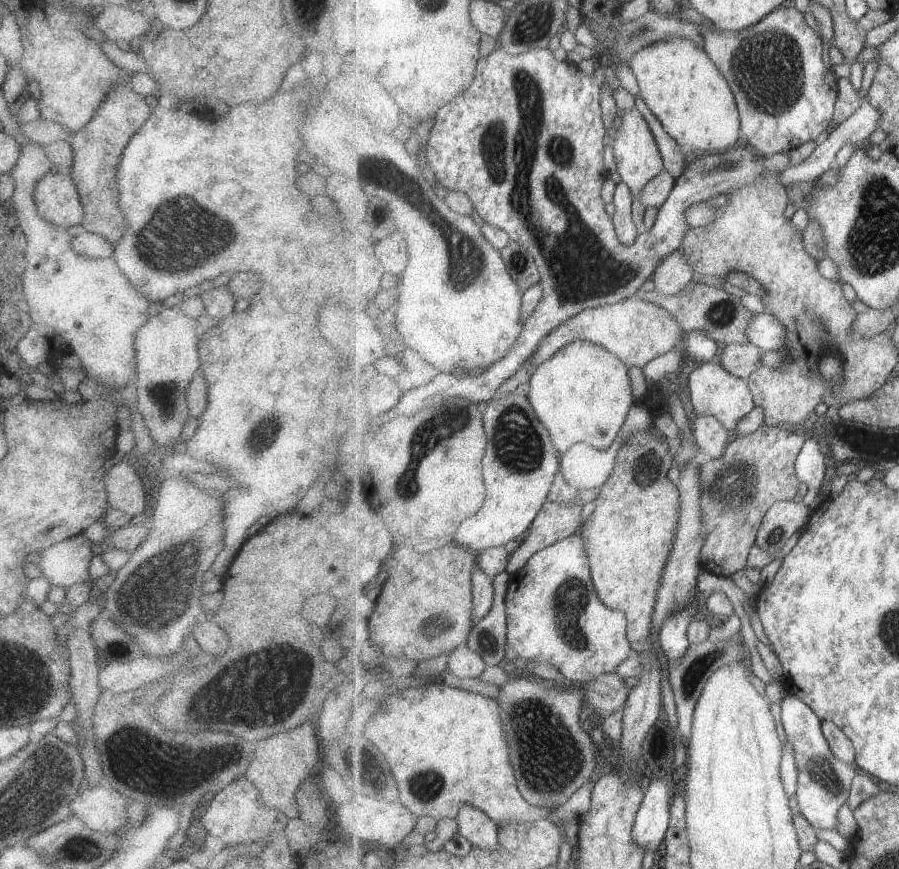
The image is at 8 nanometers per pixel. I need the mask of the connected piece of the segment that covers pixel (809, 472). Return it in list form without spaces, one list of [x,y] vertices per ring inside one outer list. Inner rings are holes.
[[[817,435],[809,436],[796,461],[796,474],[799,481],[808,487],[809,495],[819,490],[830,465],[828,456],[821,454],[822,444]]]

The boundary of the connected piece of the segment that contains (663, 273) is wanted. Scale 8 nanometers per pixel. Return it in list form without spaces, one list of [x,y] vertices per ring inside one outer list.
[[[681,250],[671,253],[659,264],[651,277],[654,289],[663,295],[679,295],[685,286],[693,279],[697,279],[694,269],[686,260]]]

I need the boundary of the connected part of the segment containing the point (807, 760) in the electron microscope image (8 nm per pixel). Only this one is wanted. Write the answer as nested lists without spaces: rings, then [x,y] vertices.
[[[788,695],[781,703],[782,726],[786,737],[795,748],[799,768],[797,799],[800,812],[817,831],[838,828],[839,810],[847,803],[851,782],[857,770],[850,763],[839,761],[831,751],[830,743],[822,730],[822,719],[799,696]]]

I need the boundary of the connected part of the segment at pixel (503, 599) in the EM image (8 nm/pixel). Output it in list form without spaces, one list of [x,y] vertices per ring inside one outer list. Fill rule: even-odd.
[[[506,571],[494,577],[494,602],[491,611],[475,626],[466,645],[477,652],[487,667],[501,664],[507,648],[507,598],[512,576]]]

